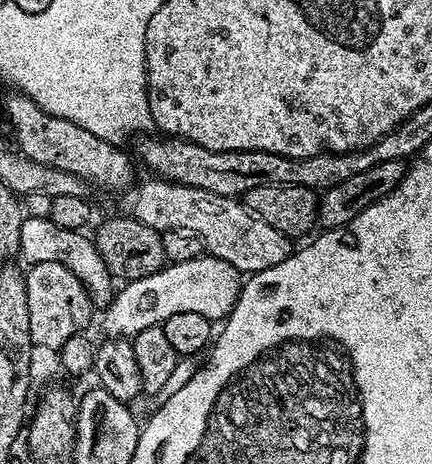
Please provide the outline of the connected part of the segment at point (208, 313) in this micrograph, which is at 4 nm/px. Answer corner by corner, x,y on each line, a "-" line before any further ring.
207,252
194,260
168,262
150,276
125,281
121,285
124,287
113,293
112,301
102,310
103,333
130,340
142,332
142,328
161,325
177,312
195,312
198,316
206,316
214,324
219,323
235,308
241,285
241,271

